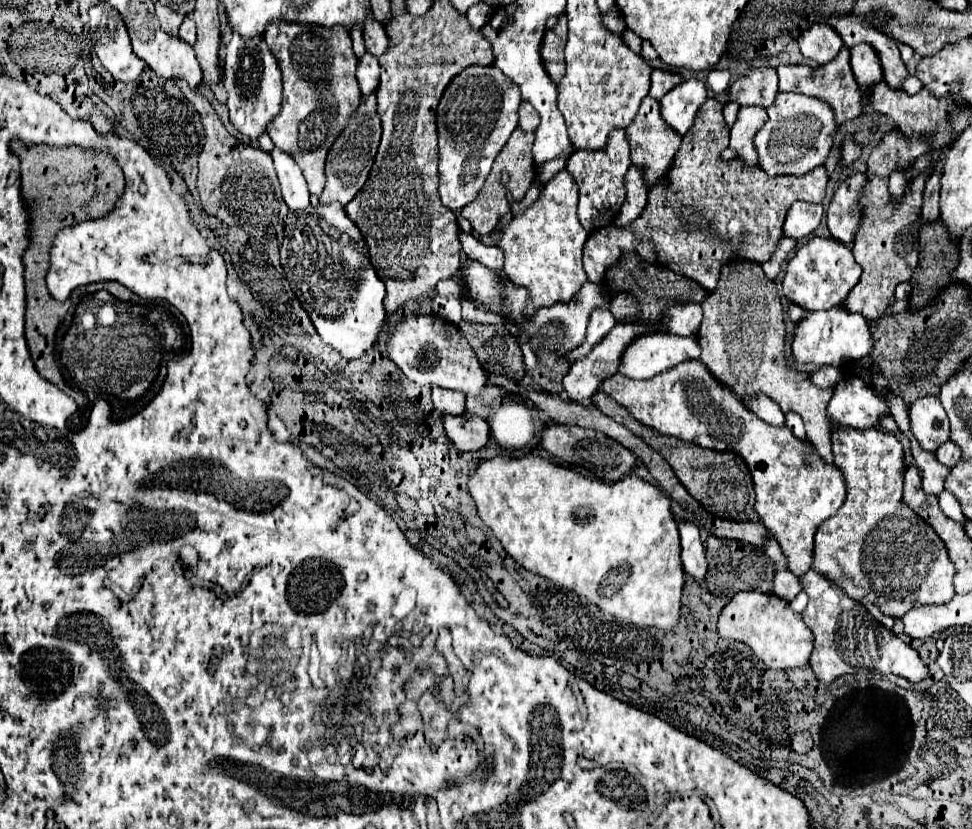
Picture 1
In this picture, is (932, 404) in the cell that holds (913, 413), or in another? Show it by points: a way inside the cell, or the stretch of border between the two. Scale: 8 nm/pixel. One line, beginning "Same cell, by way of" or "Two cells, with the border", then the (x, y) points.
Same cell, by way of (926, 415)

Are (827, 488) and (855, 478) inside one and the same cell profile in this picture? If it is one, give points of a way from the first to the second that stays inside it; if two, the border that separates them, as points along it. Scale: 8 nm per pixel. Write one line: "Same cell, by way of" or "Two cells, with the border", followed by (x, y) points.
Two cells, with the border (815, 542), (817, 529), (822, 525), (822, 522), (837, 514), (846, 499), (846, 483), (844, 482), (842, 471), (838, 470), (838, 467), (833, 463)

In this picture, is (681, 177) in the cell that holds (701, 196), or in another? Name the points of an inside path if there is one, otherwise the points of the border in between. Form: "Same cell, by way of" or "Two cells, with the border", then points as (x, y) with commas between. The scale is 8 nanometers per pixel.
Same cell, by way of (696, 181)

